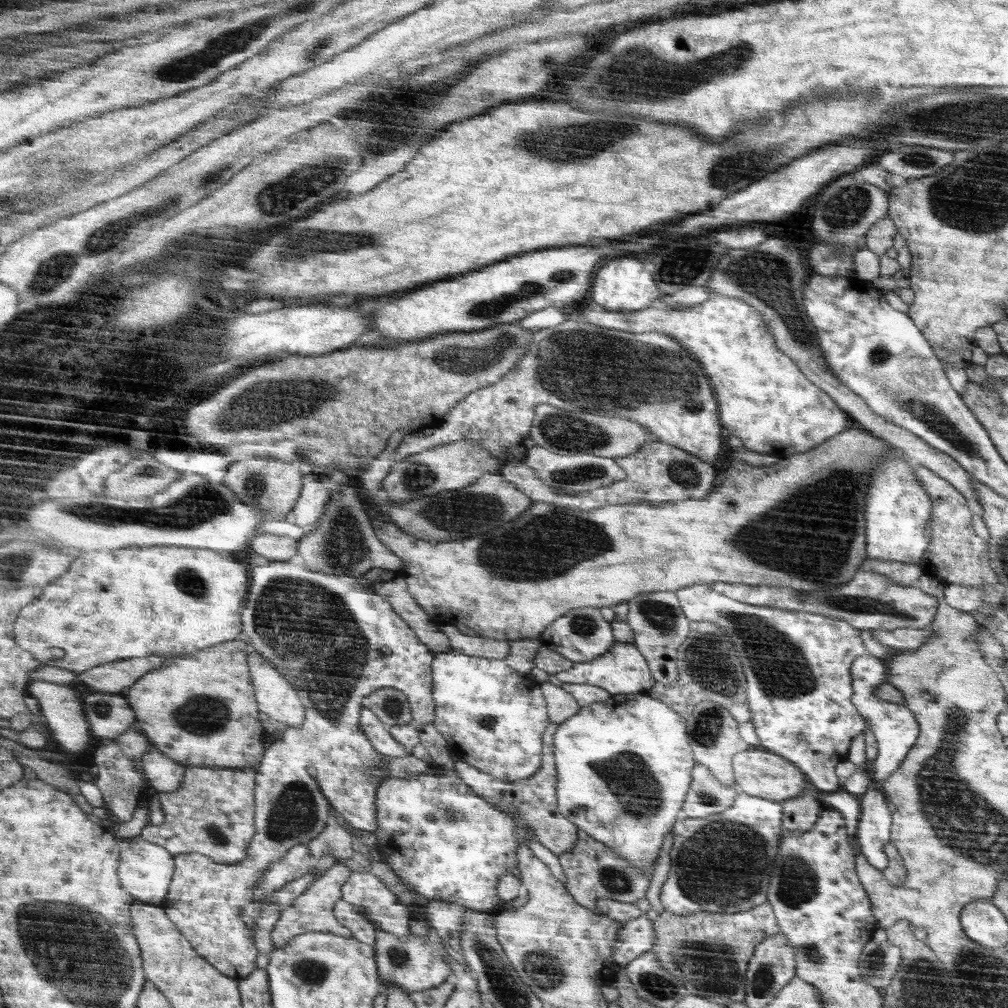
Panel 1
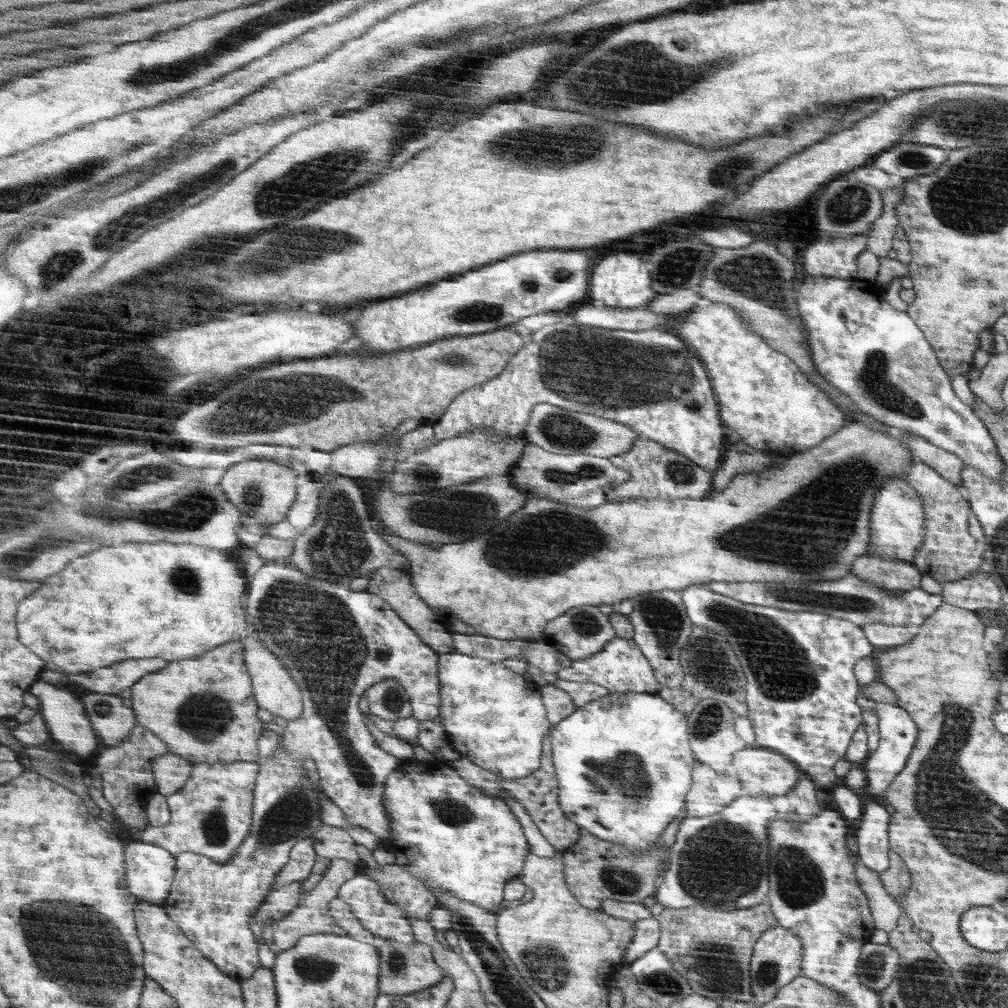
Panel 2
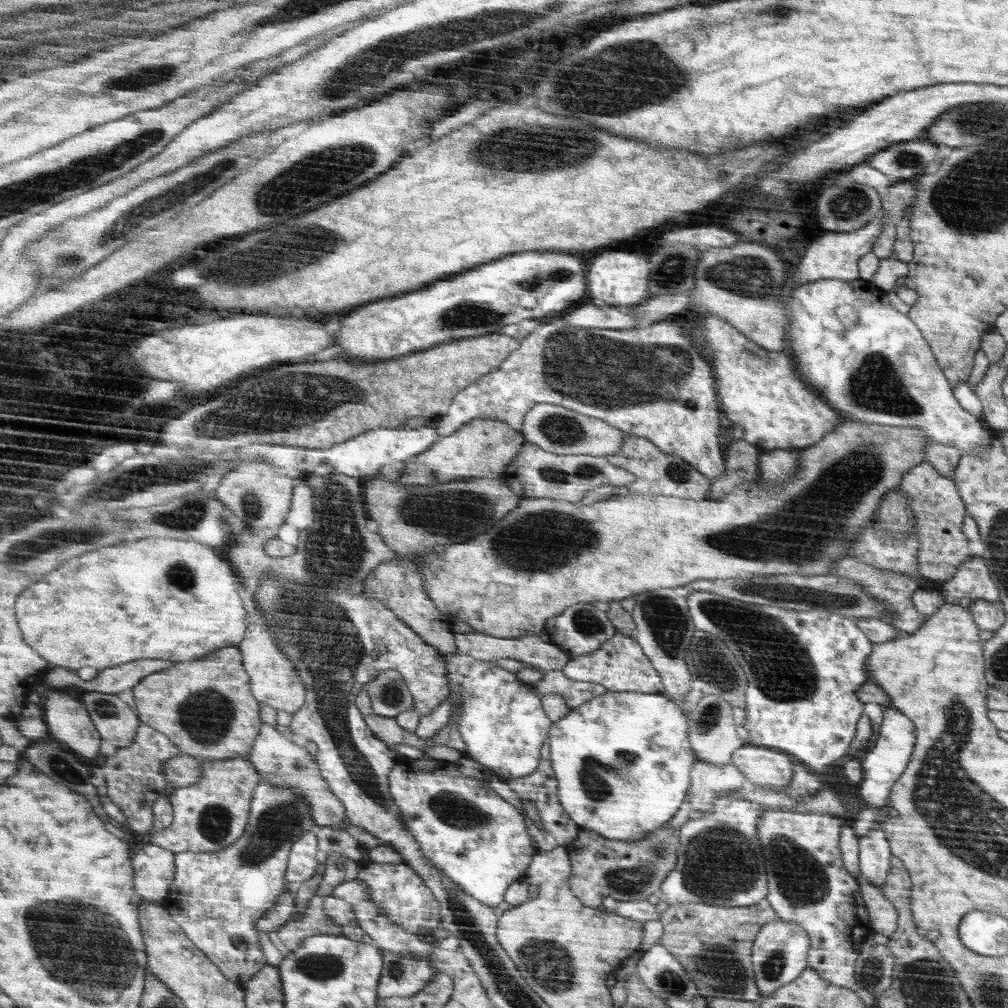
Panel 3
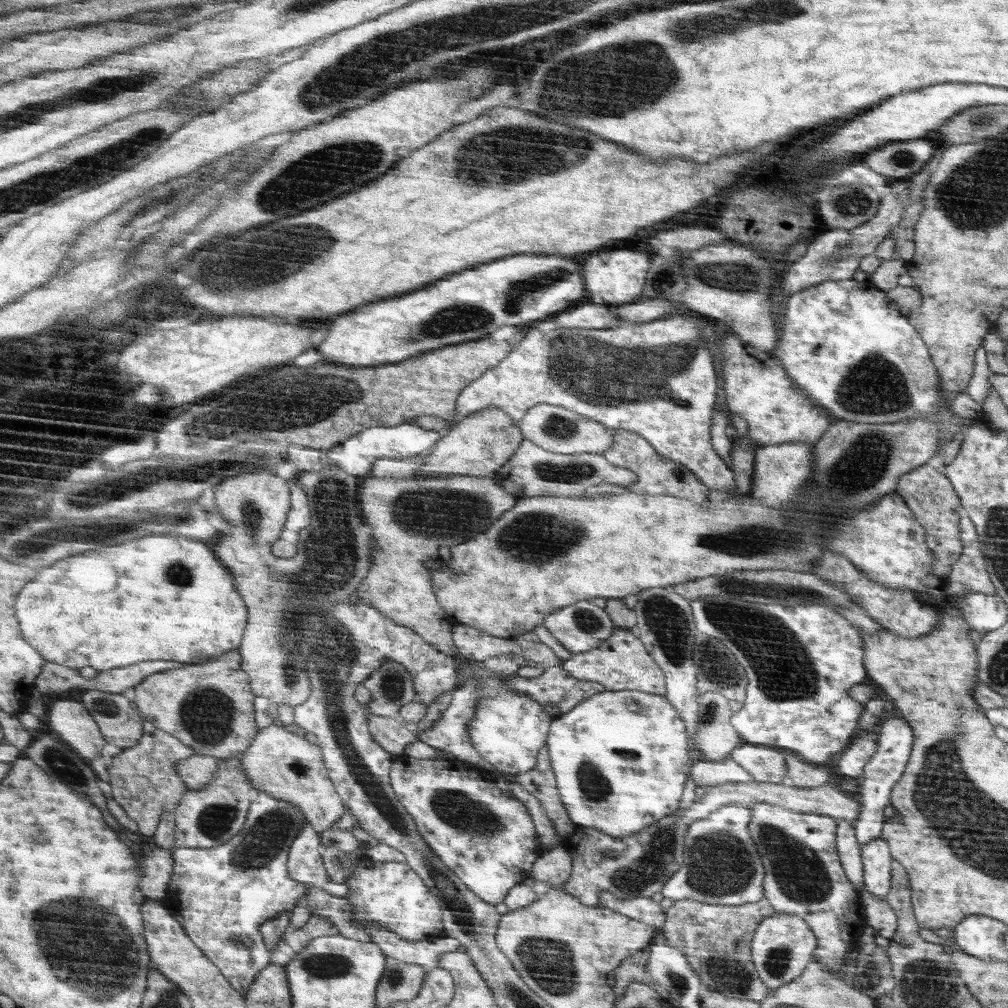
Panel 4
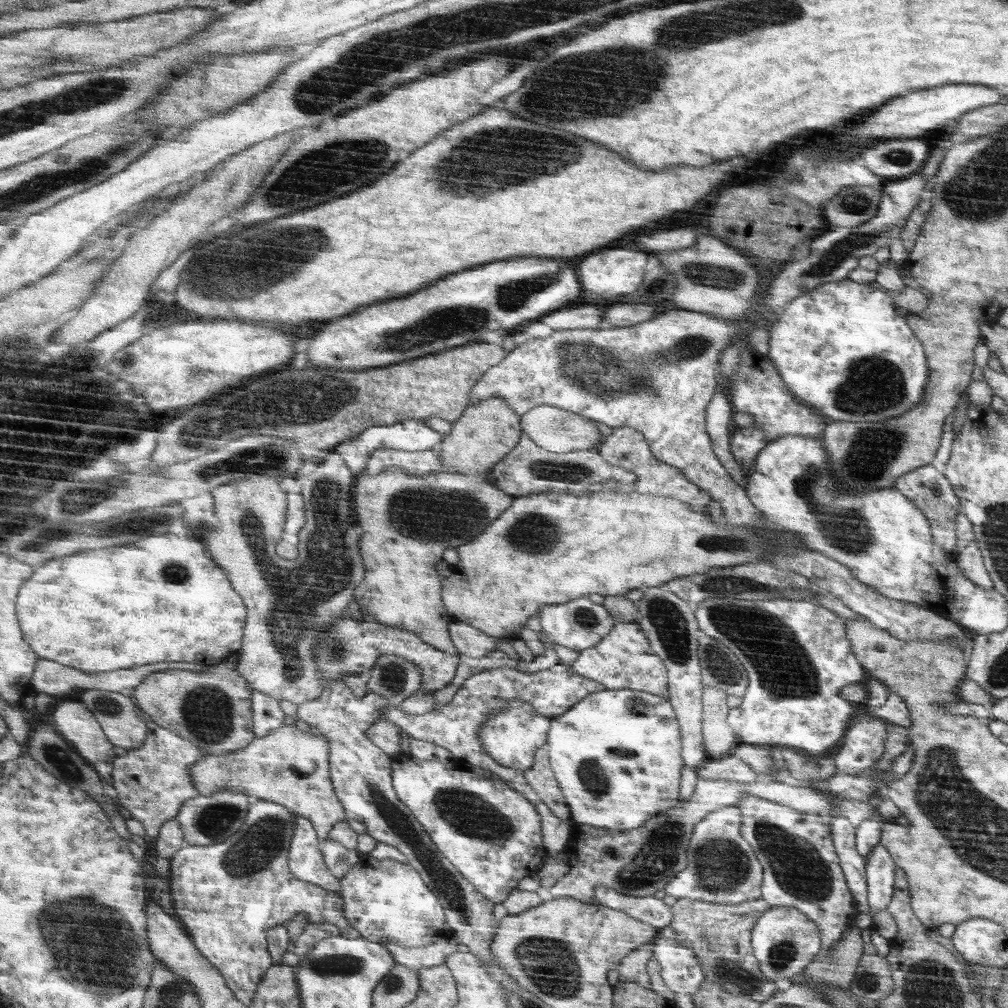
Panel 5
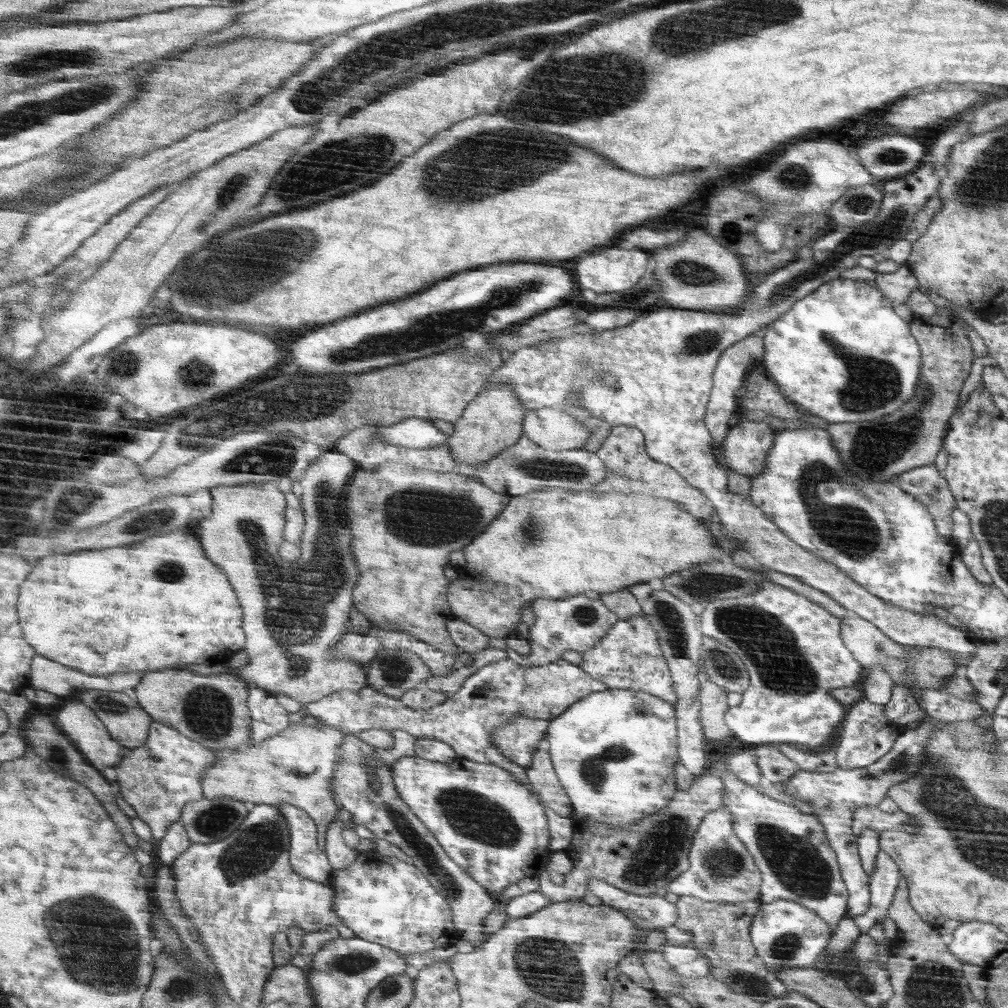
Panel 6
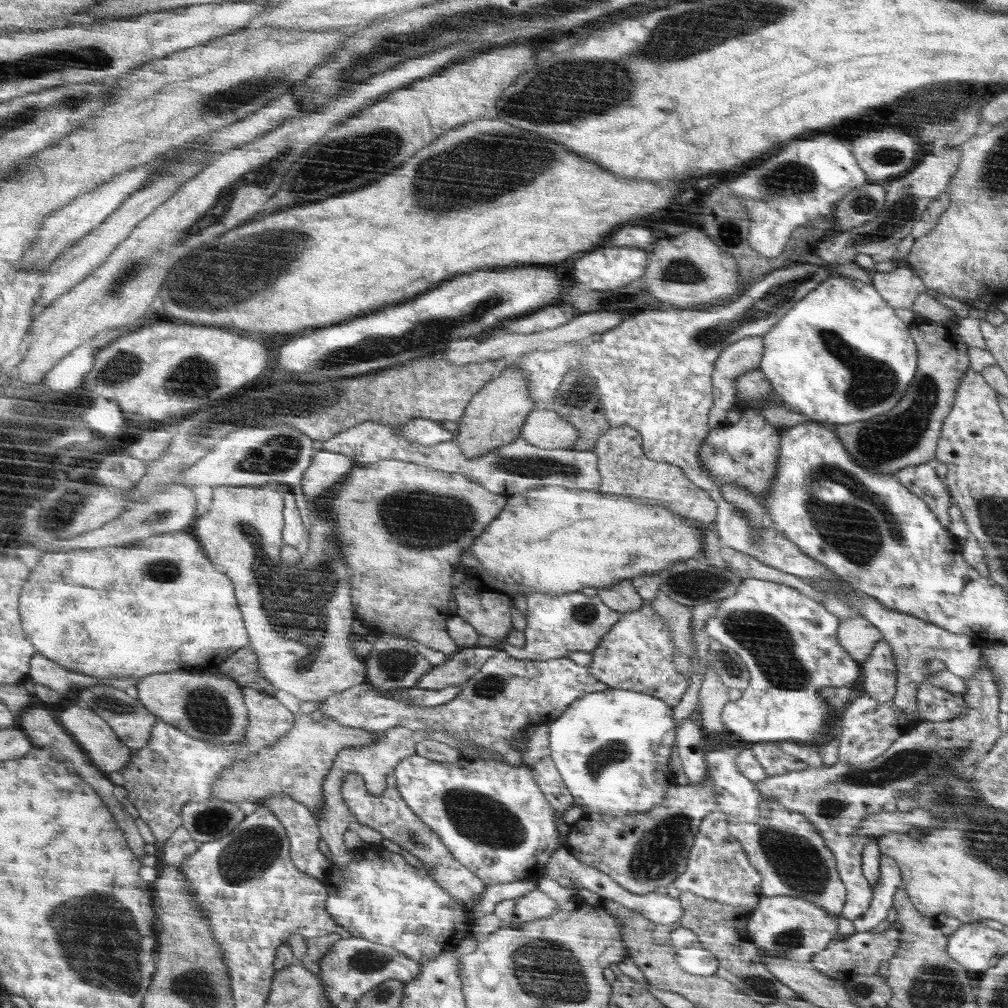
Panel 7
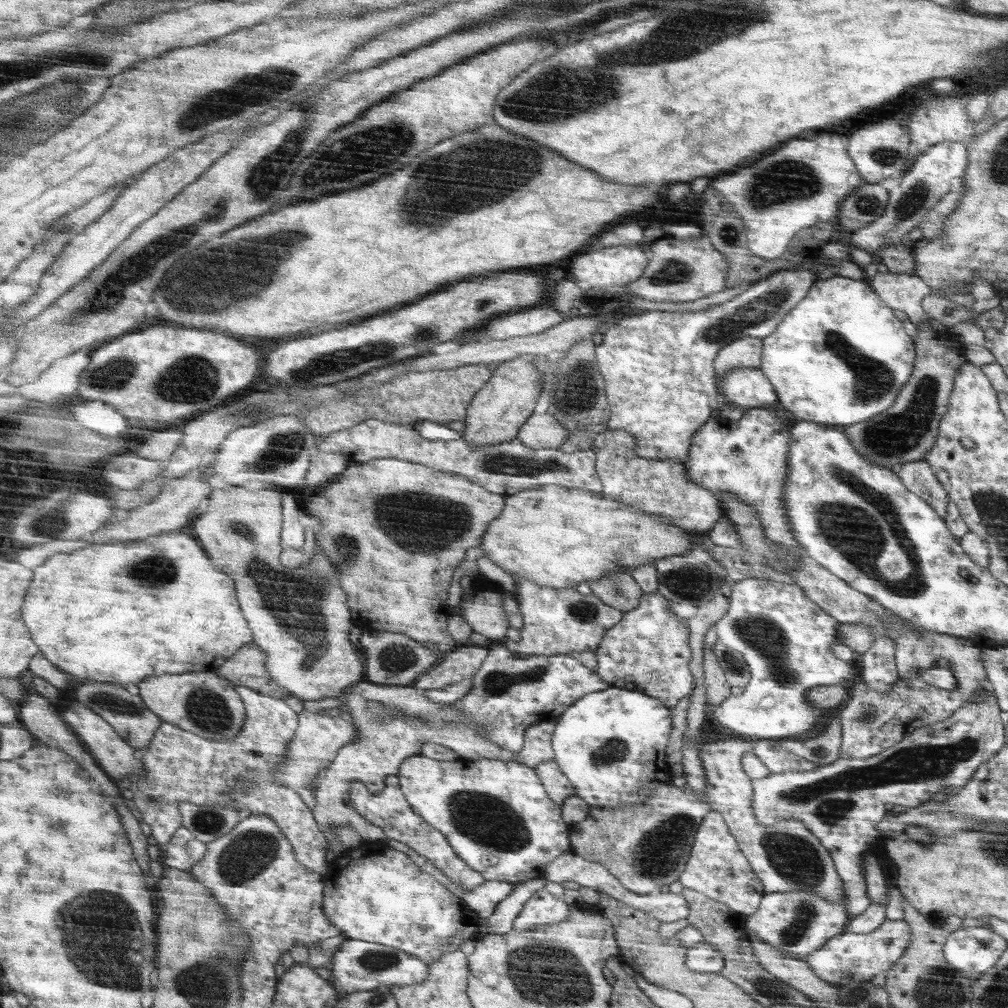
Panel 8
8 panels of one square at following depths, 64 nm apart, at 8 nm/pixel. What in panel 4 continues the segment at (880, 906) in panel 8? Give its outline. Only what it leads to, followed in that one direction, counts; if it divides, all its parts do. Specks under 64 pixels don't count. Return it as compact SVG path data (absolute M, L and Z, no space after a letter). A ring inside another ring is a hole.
M882 836L864 843L861 848L864 861L864 884L872 895L885 899L890 888L891 862L893 860L888 843Z

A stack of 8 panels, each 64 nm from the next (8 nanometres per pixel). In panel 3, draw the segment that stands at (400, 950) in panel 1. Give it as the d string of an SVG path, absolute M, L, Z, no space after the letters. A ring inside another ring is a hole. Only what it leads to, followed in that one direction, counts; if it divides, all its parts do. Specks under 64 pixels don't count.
M381 949L381 953L384 957L384 970L381 971L377 988L380 1000L393 996L409 998L430 983L438 971L432 967L429 957L418 957L410 953L400 955L386 949Z

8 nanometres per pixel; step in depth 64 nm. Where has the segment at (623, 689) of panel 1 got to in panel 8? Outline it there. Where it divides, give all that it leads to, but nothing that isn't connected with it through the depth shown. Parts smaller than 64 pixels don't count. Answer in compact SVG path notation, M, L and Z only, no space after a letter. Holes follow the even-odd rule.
M657 592L643 595L640 598L640 604L625 612L621 622L601 640L601 646L595 650L598 666L594 672L612 687L647 693L661 700L666 706L675 707L681 698L693 692L694 687L697 686L694 676L689 670L689 661L692 657L689 640L690 634L688 634L685 619L674 612L671 602L665 600Z

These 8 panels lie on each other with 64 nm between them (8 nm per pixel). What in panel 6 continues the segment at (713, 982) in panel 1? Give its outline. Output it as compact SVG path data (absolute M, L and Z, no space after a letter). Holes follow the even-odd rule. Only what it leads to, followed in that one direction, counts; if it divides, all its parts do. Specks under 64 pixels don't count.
M680 896L676 906L678 918L673 926L678 931L690 932L690 945L710 960L710 976L724 982L734 992L750 995L753 1000L761 1004L788 993L789 989L775 973L766 968L765 962L757 955L757 950L753 946L754 916L761 912L763 906L760 900L732 904Z

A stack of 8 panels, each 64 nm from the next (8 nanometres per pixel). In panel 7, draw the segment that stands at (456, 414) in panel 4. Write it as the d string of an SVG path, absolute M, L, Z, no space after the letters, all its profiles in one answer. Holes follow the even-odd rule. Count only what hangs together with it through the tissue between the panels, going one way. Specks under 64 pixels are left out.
M959 146L941 148L929 147L926 156L918 162L914 170L898 180L890 181L886 191L886 203L880 215L874 220L851 228L832 232L816 247L819 264L804 262L770 272L747 285L737 298L722 305L714 304L704 309L650 308L630 316L618 326L601 333L600 340L588 339L582 343L570 343L556 347L552 351L532 351L520 355L512 362L526 376L527 394L535 405L552 406L563 386L562 380L571 371L579 371L584 376L594 378L595 396L601 403L603 414L611 427L630 426L638 430L644 444L643 453L649 460L676 465L698 488L706 490L717 504L715 528L723 548L750 554L764 564L794 576L800 576L814 587L824 588L834 596L840 596L848 606L881 629L882 636L890 644L897 672L894 706L906 712L907 718L918 715L916 686L924 681L923 668L929 660L938 658L947 665L947 670L968 679L981 666L982 647L975 644L972 637L953 633L930 621L910 613L902 613L882 605L876 597L857 592L852 585L844 583L848 591L840 591L838 584L844 579L838 577L830 567L806 555L794 541L779 532L770 521L764 522L759 534L753 534L751 522L744 517L744 511L726 500L720 493L720 481L705 468L699 460L699 451L704 438L708 436L708 414L712 408L712 370L720 352L748 336L764 336L777 326L794 304L805 298L818 284L832 276L839 276L826 268L838 264L854 264L857 254L874 256L884 248L901 242L910 235L914 223L925 214L934 199L946 192L950 179L958 171L962 160Z

